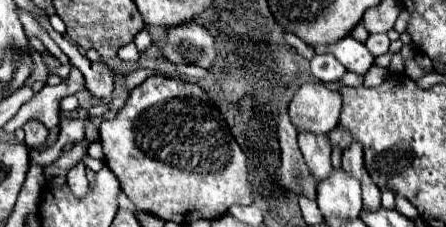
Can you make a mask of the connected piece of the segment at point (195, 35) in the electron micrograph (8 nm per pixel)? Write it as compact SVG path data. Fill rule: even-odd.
M181 23L167 29L165 39L159 43L163 57L173 63L189 63L199 67L211 67L215 63L215 43L209 31L195 23Z

